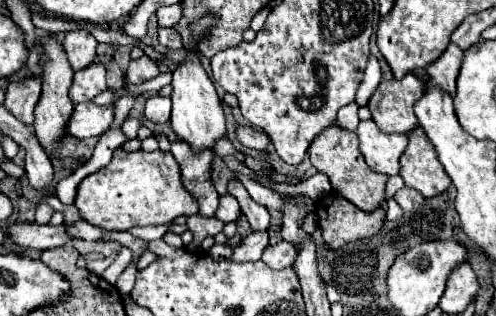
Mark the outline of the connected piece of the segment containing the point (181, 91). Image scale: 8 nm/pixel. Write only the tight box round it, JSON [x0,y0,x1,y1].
[170,56,226,152]

